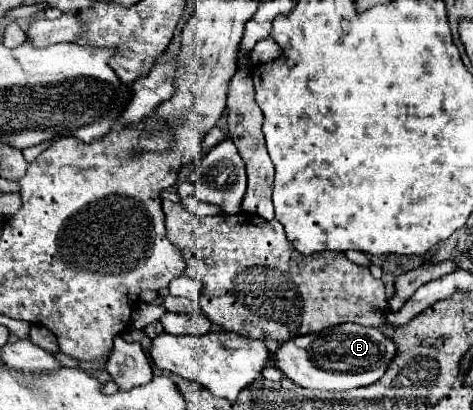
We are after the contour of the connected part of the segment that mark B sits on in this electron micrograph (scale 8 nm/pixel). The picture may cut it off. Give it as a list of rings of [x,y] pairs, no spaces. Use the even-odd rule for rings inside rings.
[[[342,323],[320,333],[298,335],[282,343],[272,355],[272,365],[280,369],[284,377],[288,377],[300,387],[332,393],[332,391],[352,391],[378,381],[394,355],[396,345],[392,343],[392,339],[384,337],[380,329]]]

